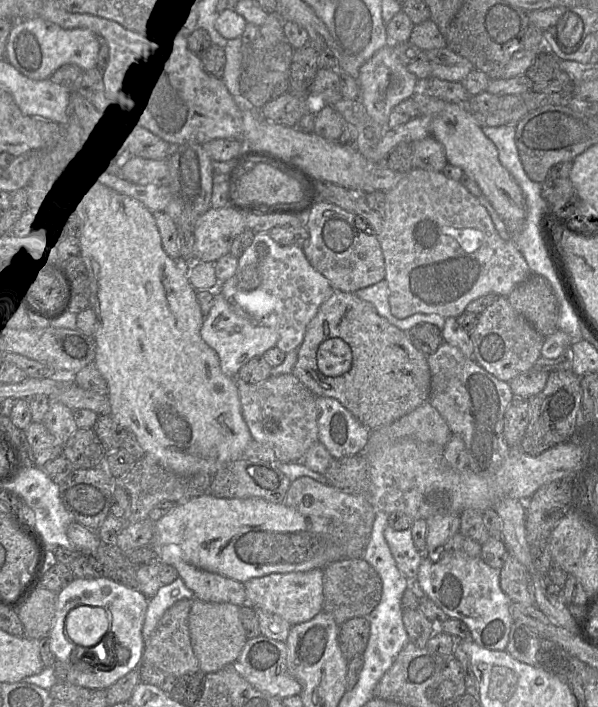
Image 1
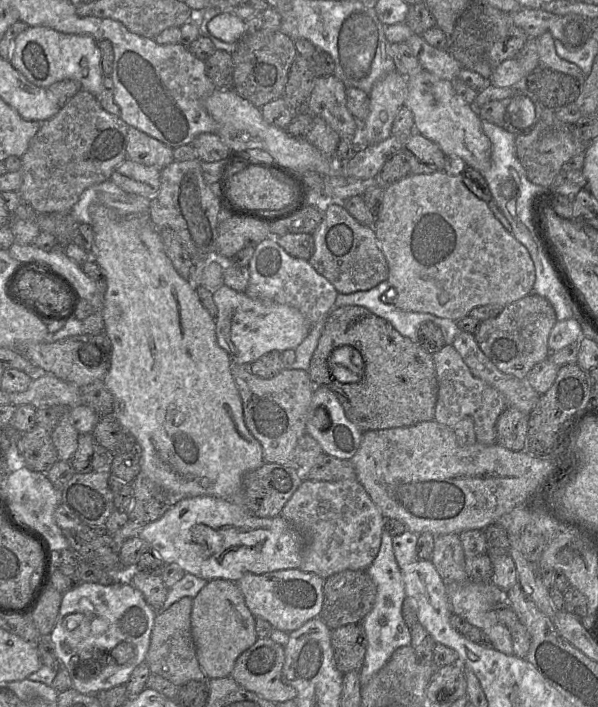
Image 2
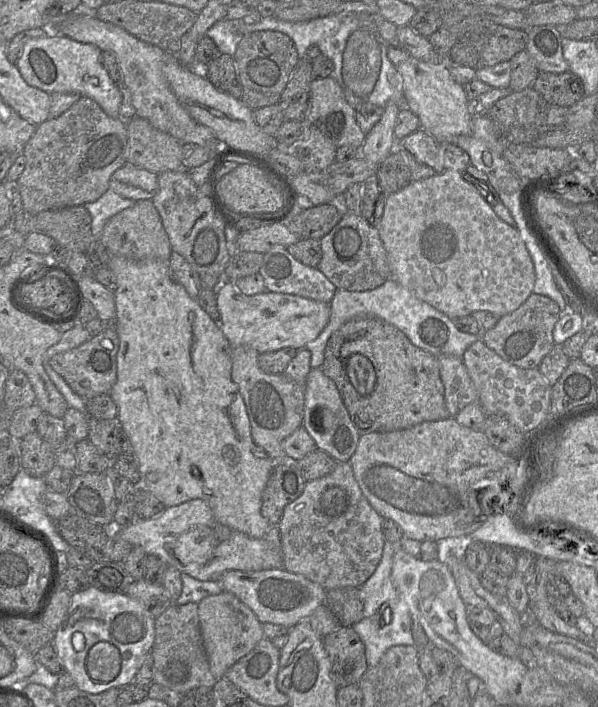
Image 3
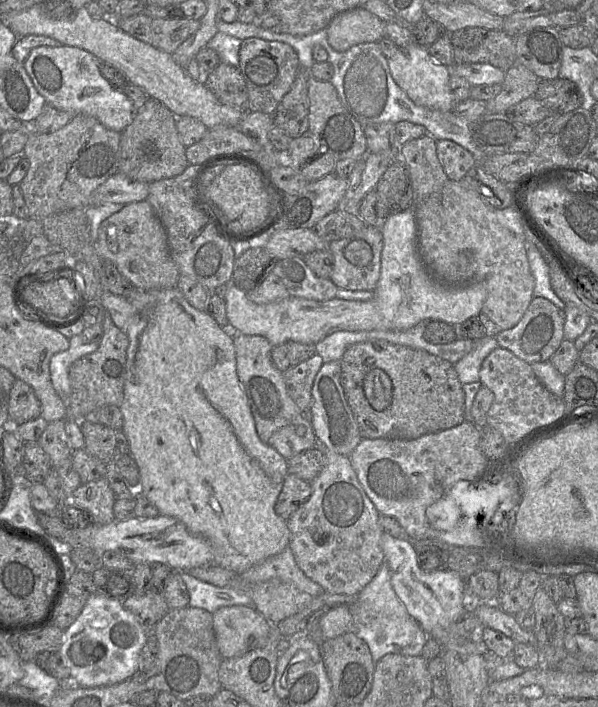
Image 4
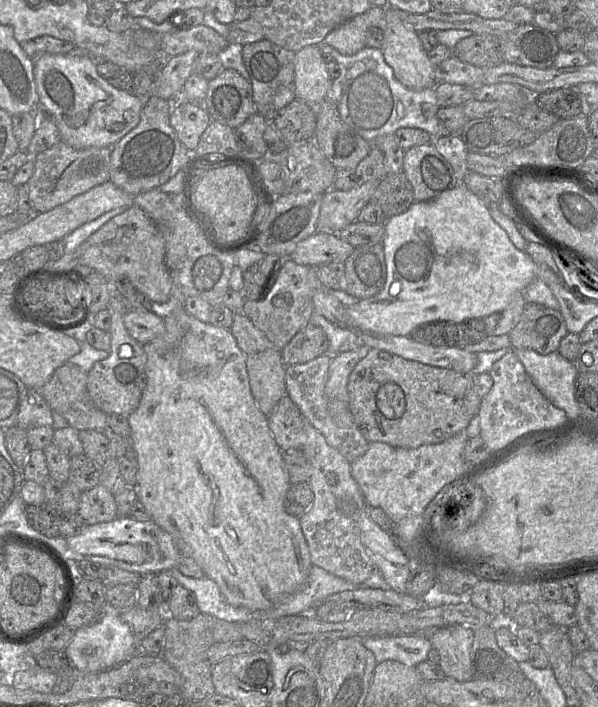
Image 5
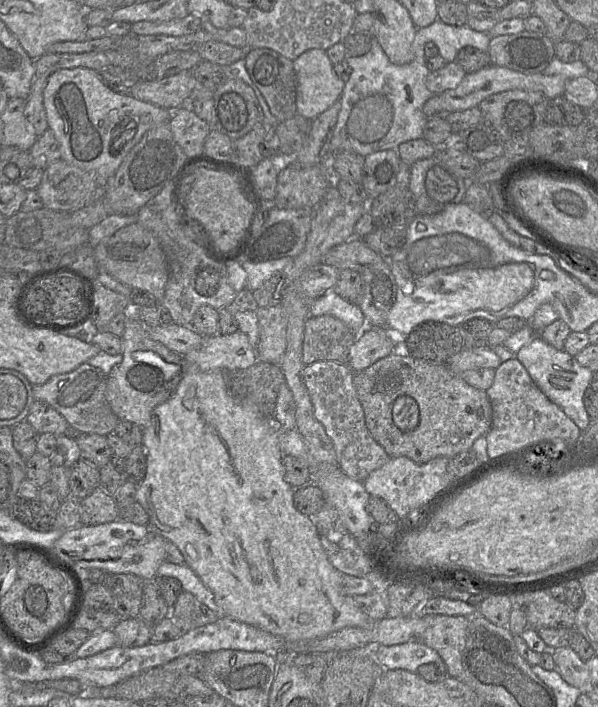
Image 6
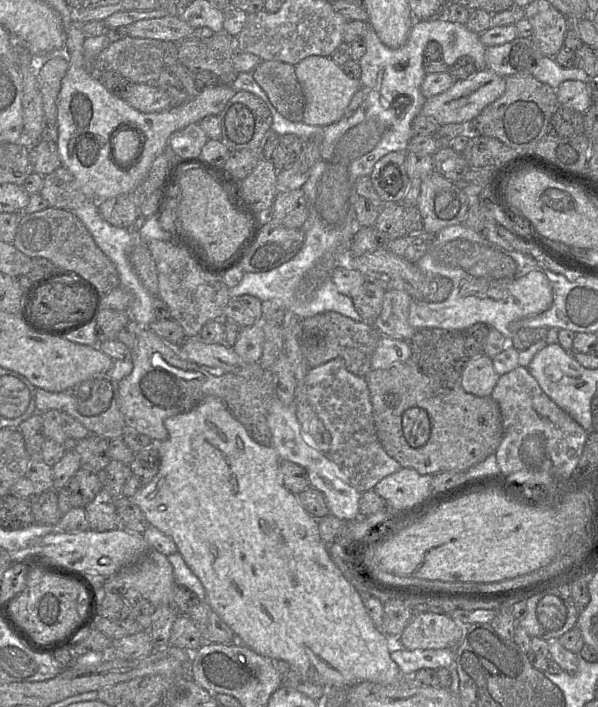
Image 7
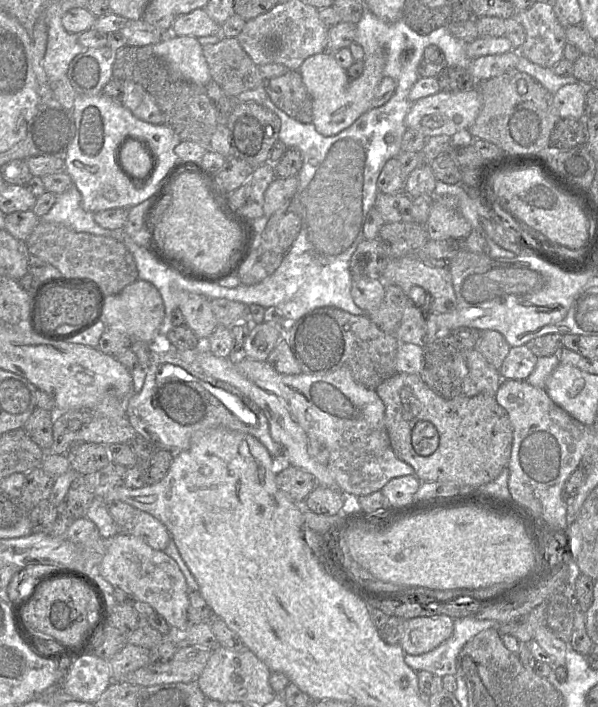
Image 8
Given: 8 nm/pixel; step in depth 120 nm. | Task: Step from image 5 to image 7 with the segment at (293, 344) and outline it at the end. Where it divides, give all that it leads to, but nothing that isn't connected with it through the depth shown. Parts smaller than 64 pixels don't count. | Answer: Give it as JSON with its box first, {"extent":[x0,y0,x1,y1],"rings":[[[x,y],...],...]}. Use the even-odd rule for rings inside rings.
{"extent":[298,311,380,378],"rings":[[[333,311],[319,313],[299,321],[298,341],[309,368],[323,365],[336,358],[341,358],[349,372],[364,378],[373,370],[371,359],[380,337],[380,332],[373,324],[364,321],[354,321]]]}

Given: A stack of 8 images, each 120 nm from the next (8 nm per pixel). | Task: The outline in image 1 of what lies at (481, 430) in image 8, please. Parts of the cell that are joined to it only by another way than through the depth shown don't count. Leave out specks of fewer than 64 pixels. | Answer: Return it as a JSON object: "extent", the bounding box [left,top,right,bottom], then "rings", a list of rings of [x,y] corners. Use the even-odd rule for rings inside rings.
{"extent":[292,290,431,430],"rings":[[[335,290],[319,307],[297,349],[292,374],[316,397],[337,399],[369,430],[395,422],[428,401],[430,395],[431,374],[427,356],[411,343],[407,332],[391,324],[371,303],[352,292]]]}

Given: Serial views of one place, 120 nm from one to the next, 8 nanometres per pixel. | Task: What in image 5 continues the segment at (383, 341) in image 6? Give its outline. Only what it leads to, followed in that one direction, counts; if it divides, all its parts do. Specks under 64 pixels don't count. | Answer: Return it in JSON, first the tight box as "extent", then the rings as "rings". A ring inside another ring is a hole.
{"extent":[325,346,372,402],"rings":[[[362,346],[357,350],[332,355],[325,385],[325,395],[328,399],[348,402],[349,376],[357,363],[367,355],[370,349],[372,348]]]}

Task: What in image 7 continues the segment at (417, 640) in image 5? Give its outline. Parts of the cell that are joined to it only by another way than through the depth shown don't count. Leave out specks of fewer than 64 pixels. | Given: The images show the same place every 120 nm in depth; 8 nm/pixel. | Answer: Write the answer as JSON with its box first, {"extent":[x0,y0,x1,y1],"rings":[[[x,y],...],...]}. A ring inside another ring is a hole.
{"extent":[389,645,455,676],"rings":[[[390,645],[389,649],[403,676],[413,676],[420,669],[449,668],[455,658],[454,648],[408,650],[401,645]]]}

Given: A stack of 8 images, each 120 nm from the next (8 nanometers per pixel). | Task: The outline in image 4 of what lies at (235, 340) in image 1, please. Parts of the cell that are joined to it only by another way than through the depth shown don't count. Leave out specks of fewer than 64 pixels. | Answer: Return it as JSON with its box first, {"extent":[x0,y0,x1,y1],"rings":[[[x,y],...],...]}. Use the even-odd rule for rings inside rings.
{"extent":[225,208,488,347],"rings":[[[408,208],[397,214],[390,215],[381,229],[383,249],[380,278],[374,289],[374,295],[367,301],[348,301],[333,298],[327,301],[309,300],[289,296],[285,299],[257,304],[250,301],[246,292],[234,283],[228,283],[225,294],[228,328],[234,333],[245,335],[261,335],[273,347],[288,341],[304,344],[317,344],[327,335],[337,331],[372,331],[409,329],[421,321],[442,321],[450,325],[461,325],[471,317],[481,313],[488,291],[483,283],[470,282],[462,285],[448,285],[435,277],[426,267],[418,249],[418,229],[415,209]]]}

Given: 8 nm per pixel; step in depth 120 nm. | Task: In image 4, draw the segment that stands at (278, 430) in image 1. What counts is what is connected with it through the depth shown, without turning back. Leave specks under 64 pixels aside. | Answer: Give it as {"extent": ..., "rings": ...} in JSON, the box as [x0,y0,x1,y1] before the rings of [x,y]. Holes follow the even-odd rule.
{"extent":[232,333,303,443],"rings":[[[232,333],[238,379],[247,396],[257,434],[262,442],[268,443],[277,430],[303,412],[287,392],[283,372],[272,362],[271,351],[274,347],[271,343],[261,335]]]}

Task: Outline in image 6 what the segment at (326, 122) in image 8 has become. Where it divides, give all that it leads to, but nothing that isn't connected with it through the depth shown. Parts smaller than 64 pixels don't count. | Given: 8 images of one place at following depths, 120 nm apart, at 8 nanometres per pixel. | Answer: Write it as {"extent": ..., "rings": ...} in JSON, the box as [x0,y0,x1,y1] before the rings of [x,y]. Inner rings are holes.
{"extent":[293,50,345,121],"rings":[[[307,50],[293,65],[297,113],[312,121],[339,100],[345,82],[335,73],[325,50]]]}

